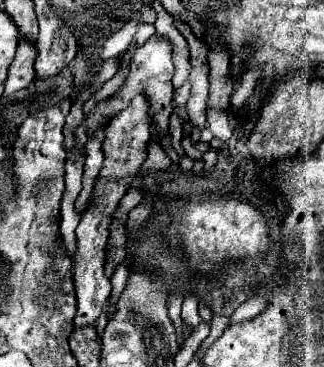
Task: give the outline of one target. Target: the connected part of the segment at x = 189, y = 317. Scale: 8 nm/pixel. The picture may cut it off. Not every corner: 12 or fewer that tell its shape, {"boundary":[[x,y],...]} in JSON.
{"boundary":[[188,293],[182,303],[182,319],[196,327],[198,315],[196,293]]}

